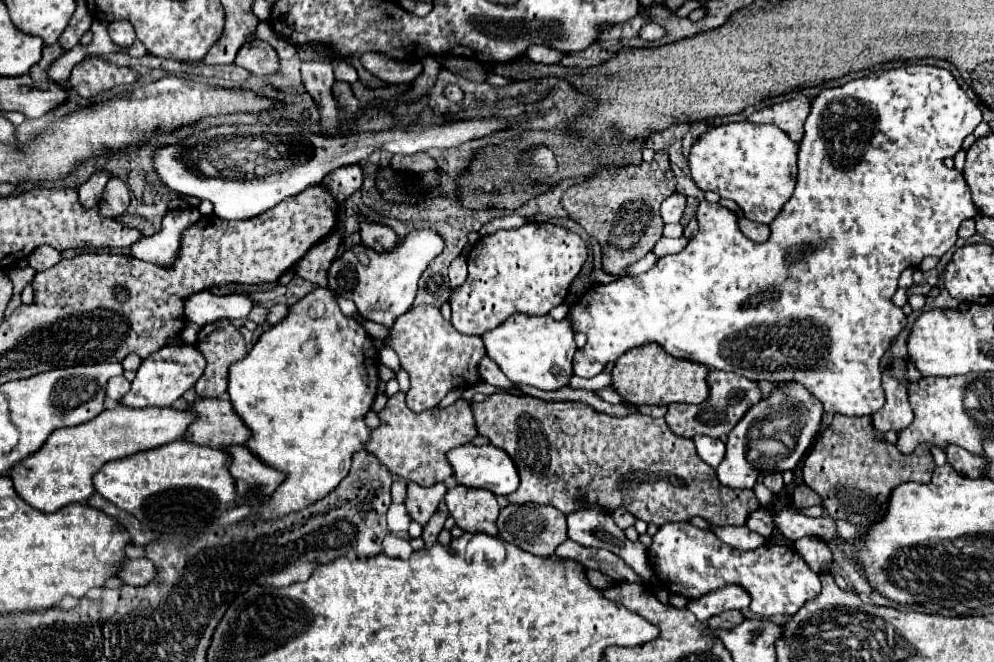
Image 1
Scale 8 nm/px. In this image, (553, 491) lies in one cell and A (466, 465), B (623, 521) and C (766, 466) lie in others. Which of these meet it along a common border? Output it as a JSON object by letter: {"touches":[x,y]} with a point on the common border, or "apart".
{"A":{"touches":[513,463]},"B":{"touches":[625,509]},"C":{"touches":[728,486]}}

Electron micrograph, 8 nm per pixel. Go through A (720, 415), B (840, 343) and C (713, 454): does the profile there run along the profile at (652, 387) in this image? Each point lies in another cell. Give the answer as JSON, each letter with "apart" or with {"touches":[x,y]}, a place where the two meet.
{"A":{"touches":[701,402]},"B":{"touches":[665,353]},"C":"apart"}

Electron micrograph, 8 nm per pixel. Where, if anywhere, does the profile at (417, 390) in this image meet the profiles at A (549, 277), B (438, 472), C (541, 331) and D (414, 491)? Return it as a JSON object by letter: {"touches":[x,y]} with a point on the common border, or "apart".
{"A":{"touches":[461,332]},"B":{"touches":[408,391]},"C":{"touches":[483,344]},"D":"apart"}

